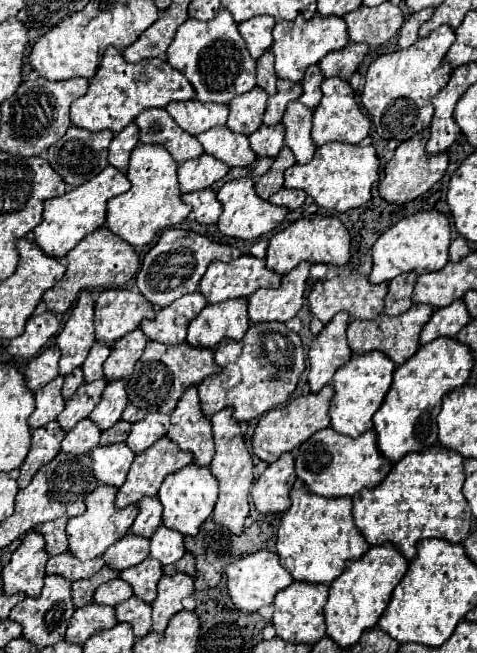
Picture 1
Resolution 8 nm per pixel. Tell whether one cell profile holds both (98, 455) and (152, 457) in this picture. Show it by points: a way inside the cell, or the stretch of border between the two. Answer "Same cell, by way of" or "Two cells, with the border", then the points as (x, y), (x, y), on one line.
Two cells, with the border (119, 488), (126, 482), (130, 467), (135, 459), (135, 454)

